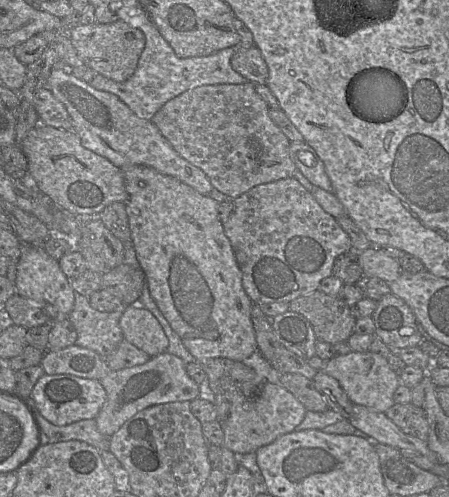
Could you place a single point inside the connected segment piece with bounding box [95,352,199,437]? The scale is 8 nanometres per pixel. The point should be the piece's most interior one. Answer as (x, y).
(163, 379)

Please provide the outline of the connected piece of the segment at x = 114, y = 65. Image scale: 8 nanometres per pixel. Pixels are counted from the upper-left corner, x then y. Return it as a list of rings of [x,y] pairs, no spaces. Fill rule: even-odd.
[[[122,20],[109,24],[79,24],[69,32],[69,37],[85,65],[116,82],[126,81],[133,75],[146,43],[145,35],[140,29],[133,28]]]

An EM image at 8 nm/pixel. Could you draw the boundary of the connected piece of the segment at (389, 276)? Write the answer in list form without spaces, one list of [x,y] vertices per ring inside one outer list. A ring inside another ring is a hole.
[[[380,249],[360,251],[359,259],[364,275],[378,277],[387,283],[395,281],[402,273],[399,261]]]

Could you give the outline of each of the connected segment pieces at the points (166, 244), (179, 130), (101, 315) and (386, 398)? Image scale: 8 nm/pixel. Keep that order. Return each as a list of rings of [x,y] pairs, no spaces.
[[[133,165],[125,167],[123,169],[123,174],[126,191],[128,193],[128,199],[125,204],[132,237],[131,243],[135,248],[136,257],[140,267],[145,273],[150,295],[157,307],[196,361],[203,361],[211,358],[228,358],[243,362],[258,350],[255,331],[251,320],[251,308],[254,303],[242,286],[242,272],[237,263],[231,242],[225,235],[223,222],[219,218],[219,203],[210,195],[203,195],[177,178],[162,174],[148,166]]]
[[[246,82],[244,84],[202,85],[195,87],[194,89],[187,90],[166,102],[150,120],[158,127],[162,135],[169,141],[178,154],[201,168],[209,178],[212,186],[226,194],[229,198],[235,199],[259,184],[293,177],[296,171],[299,171],[290,156],[289,139],[270,118],[269,106],[257,93],[255,84],[251,82]]]
[[[75,293],[69,320],[76,330],[76,344],[106,359],[124,339],[120,318],[129,305],[121,305],[112,312],[100,312],[91,307],[88,297]]]
[[[351,351],[347,355],[326,361],[323,371],[339,382],[353,404],[383,413],[395,404],[394,392],[400,385],[400,377],[391,369],[388,360],[378,354]]]

